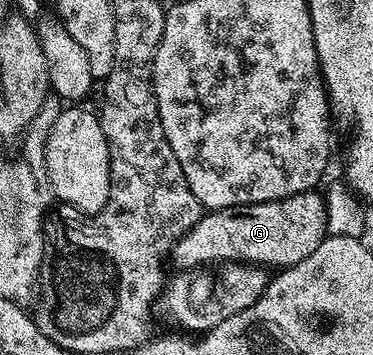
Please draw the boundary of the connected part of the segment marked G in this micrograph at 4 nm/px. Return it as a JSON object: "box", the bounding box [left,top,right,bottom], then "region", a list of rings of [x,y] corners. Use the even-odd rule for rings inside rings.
{"box":[170,191,327,271],"region":[[[316,191],[295,193],[277,201],[205,212],[191,231],[176,240],[170,261],[180,269],[228,261],[224,263],[259,265],[269,271],[279,271],[306,259],[306,255],[324,241],[327,233],[323,196]]]}

